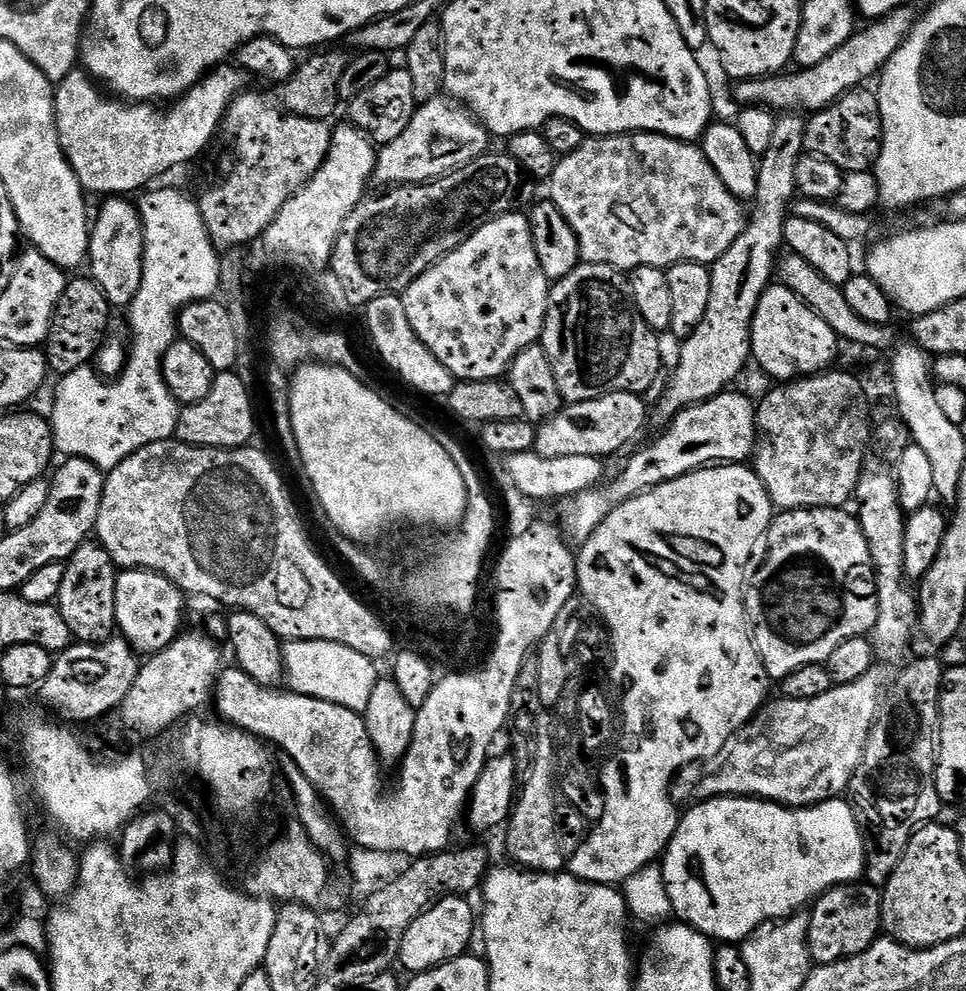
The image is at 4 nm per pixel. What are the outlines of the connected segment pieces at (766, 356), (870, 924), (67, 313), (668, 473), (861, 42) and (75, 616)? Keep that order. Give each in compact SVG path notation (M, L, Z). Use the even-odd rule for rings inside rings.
M779 282L769 284L760 296L752 319L751 359L760 363L760 368L776 382L788 382L801 374L822 373L833 367L838 337L815 310L800 296L792 293Z
M867 882L840 884L811 905L808 921L808 955L817 965L833 964L846 956L862 954L881 935L882 892Z
M69 279L65 292L57 302L46 341L48 366L53 373L65 374L87 365L91 361L91 356L93 359L99 353L102 341L105 339L104 331L108 328L110 305L104 289L95 279L87 279Z
M725 390L717 396L711 396L709 400L701 404L694 404L691 408L683 409L671 417L672 425L653 442L649 448L640 448L629 459L623 461L622 466L628 469L628 476L632 476L632 484L640 484L643 492L658 484L664 484L687 472L694 472L698 468L707 468L717 464L742 464L753 459L756 450L757 405L748 396L740 392Z
M911 7L897 8L891 15L869 23L858 32L853 31L849 39L840 48L836 48L823 62L812 68L796 70L793 76L789 74L773 74L767 78L746 80L735 85L736 96L744 106L767 106L777 110L819 110L836 103L845 92L859 88L865 82L877 75L884 65L895 57L909 32L912 31L914 15Z
M87 540L80 544L63 567L64 574L56 599L60 616L72 626L73 635L82 642L103 637L103 632L115 625L112 606L113 590L118 569L109 554L98 542Z

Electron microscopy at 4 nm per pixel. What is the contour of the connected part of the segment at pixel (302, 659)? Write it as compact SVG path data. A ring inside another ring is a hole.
M325 640L287 641L281 649L282 666L289 689L330 701L355 712L363 713L378 679L373 659L351 650L341 643Z

